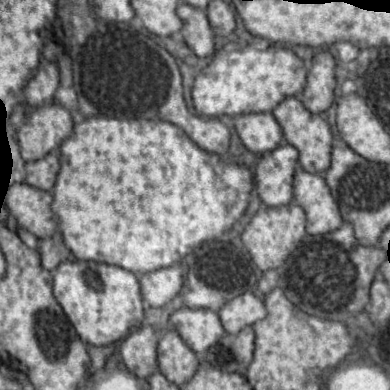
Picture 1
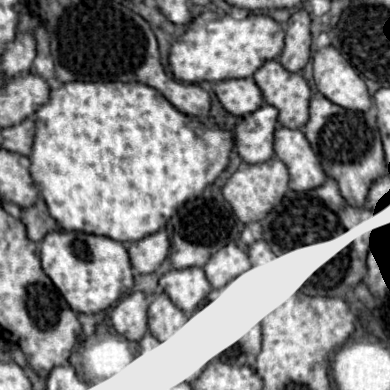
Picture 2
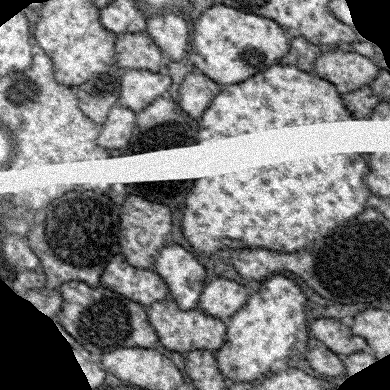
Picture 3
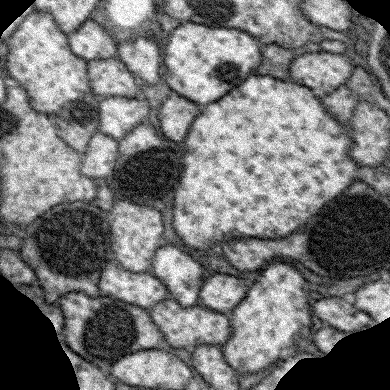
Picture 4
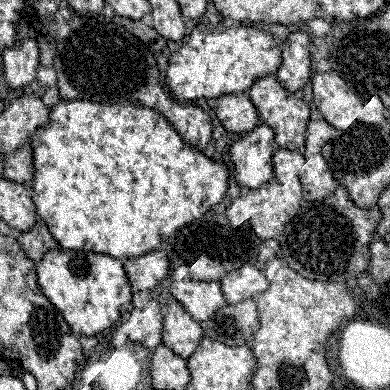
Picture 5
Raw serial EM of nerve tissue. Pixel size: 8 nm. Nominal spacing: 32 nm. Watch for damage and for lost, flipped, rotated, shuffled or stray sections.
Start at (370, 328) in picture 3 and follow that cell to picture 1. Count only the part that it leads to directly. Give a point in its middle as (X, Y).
(156, 3)

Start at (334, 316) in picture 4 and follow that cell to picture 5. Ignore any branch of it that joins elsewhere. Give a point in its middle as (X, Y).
(168, 20)

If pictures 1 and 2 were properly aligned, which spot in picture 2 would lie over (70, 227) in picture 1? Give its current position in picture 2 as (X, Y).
(52, 194)

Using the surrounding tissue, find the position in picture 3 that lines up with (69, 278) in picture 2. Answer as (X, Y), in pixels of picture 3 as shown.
(244, 28)

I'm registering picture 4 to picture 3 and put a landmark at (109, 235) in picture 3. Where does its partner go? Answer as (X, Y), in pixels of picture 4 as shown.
(102, 242)

